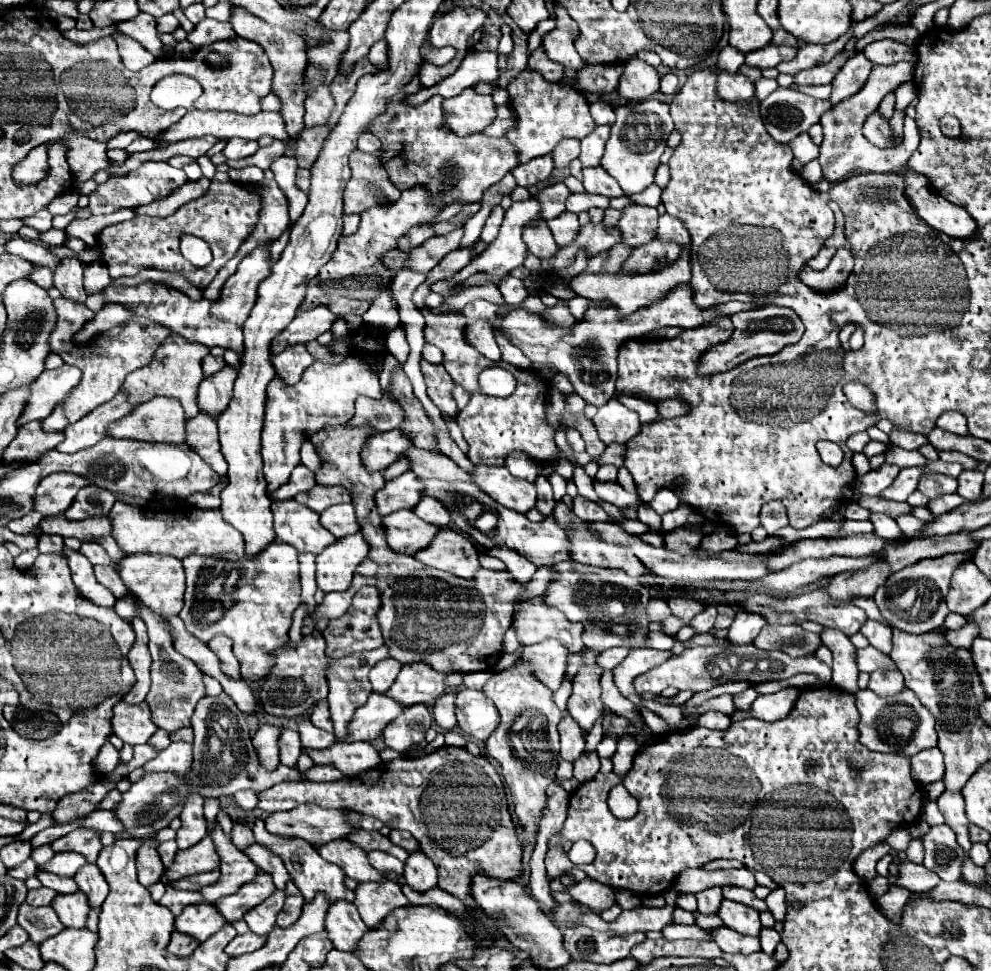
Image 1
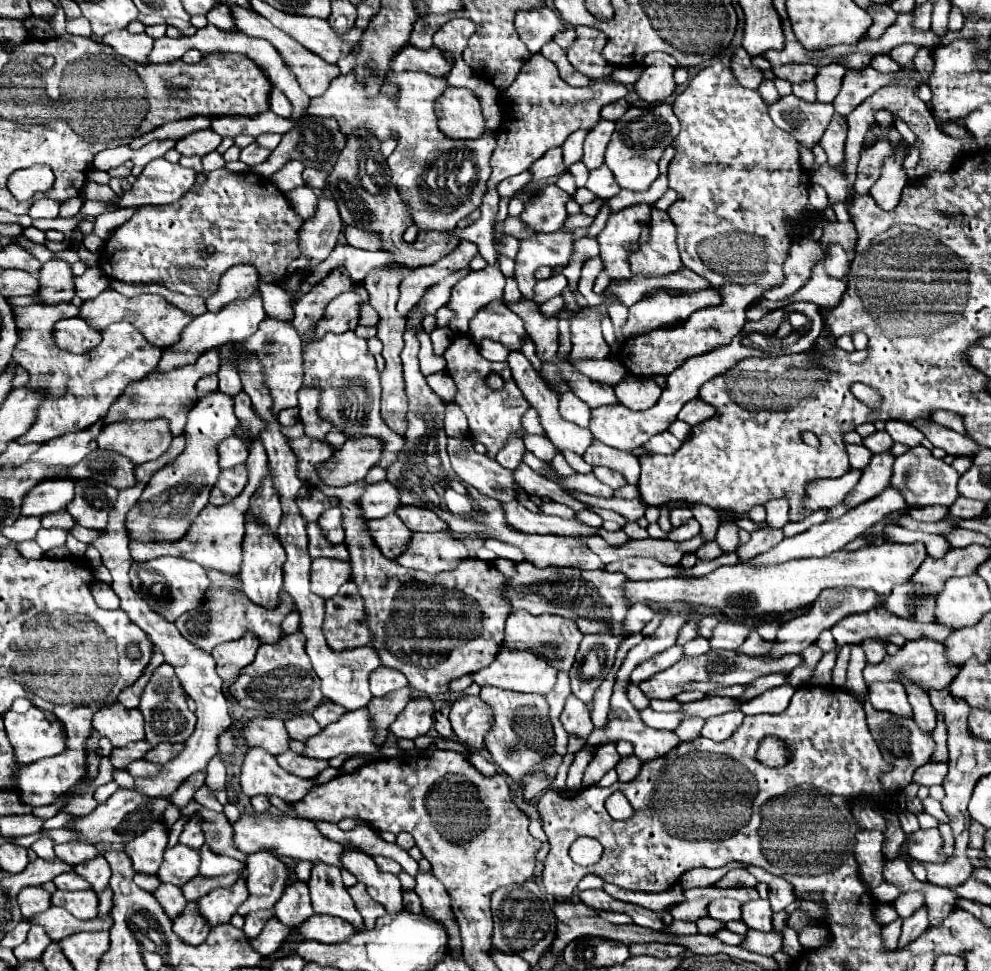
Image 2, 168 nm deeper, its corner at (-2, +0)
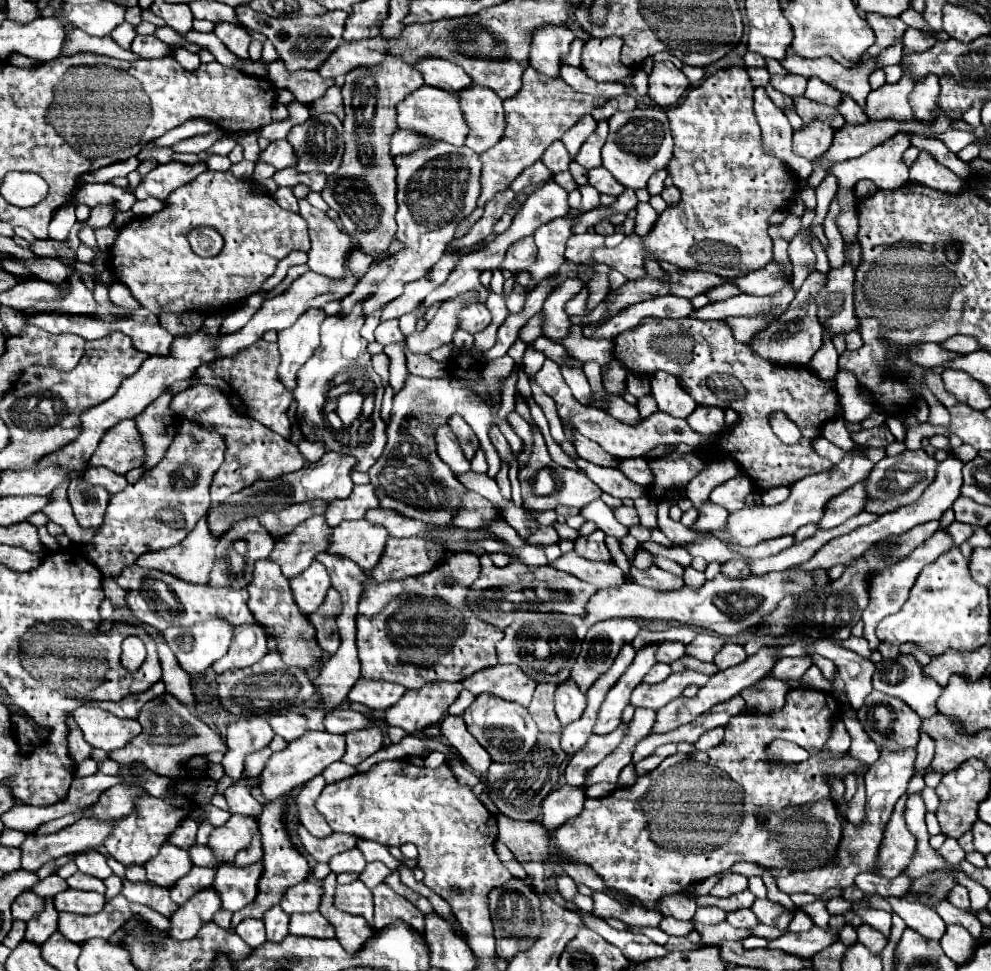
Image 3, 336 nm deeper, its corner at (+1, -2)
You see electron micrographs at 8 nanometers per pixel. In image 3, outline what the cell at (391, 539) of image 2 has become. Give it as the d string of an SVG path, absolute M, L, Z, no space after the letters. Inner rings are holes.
M365 519L359 521L343 521L333 527L329 535L327 551L339 557L347 557L355 561L361 569L373 569L383 553L387 539L387 529L367 523Z

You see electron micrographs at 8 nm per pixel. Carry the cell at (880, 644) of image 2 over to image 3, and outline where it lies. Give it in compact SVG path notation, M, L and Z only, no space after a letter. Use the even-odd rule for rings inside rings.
M817 639L815 643L807 645L807 651L819 653L835 663L841 679L845 681L845 693L847 693L849 705L857 711L863 705L865 697L873 691L871 677L873 677L875 665L869 659L841 647L833 639Z

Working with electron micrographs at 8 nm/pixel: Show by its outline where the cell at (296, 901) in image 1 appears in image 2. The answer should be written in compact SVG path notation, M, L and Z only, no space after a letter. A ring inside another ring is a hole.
M296 881L286 887L280 901L274 905L274 915L280 923L284 923L290 929L300 927L310 915L314 915L308 895L308 885L302 881Z

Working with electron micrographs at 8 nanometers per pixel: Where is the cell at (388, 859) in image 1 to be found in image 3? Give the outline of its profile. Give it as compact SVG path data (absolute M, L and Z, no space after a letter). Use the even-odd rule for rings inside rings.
M373 861L373 863L367 863L367 867L365 867L363 873L359 875L359 879L361 879L369 889L373 889L373 887L377 887L379 883L383 883L383 879L385 879L389 873L391 873L389 867L385 867L385 865L379 863L379 861Z

